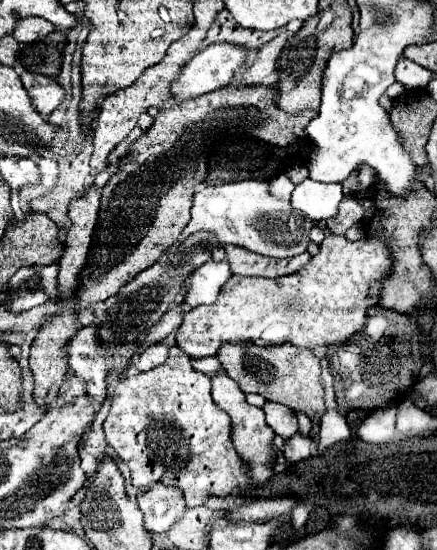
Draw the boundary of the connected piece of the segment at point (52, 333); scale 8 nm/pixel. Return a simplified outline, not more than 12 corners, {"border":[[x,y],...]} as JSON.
{"border":[[78,316],[50,318],[30,348],[34,402],[50,410],[68,372]]}

